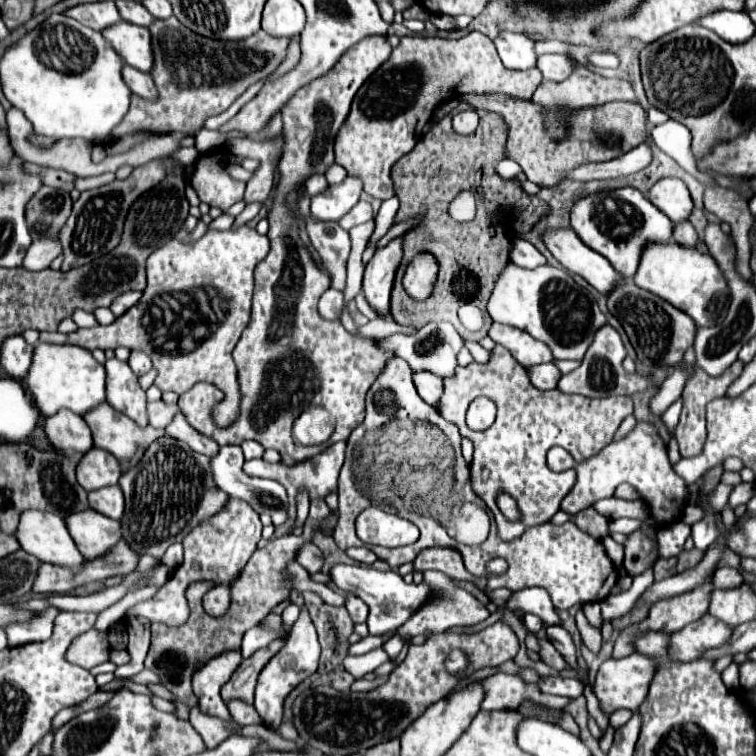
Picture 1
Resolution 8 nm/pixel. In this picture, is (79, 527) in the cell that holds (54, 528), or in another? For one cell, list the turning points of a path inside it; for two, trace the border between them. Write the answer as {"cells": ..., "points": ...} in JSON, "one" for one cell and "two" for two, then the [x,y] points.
{"cells":"two","points":[[65,519],[66,528],[70,531],[70,536],[74,539],[78,550],[89,560]]}

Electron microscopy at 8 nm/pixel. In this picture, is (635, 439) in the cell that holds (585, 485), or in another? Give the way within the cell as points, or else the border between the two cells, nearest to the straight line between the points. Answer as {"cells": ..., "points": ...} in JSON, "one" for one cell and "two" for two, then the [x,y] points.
{"cells":"one","points":[[586,470]]}

